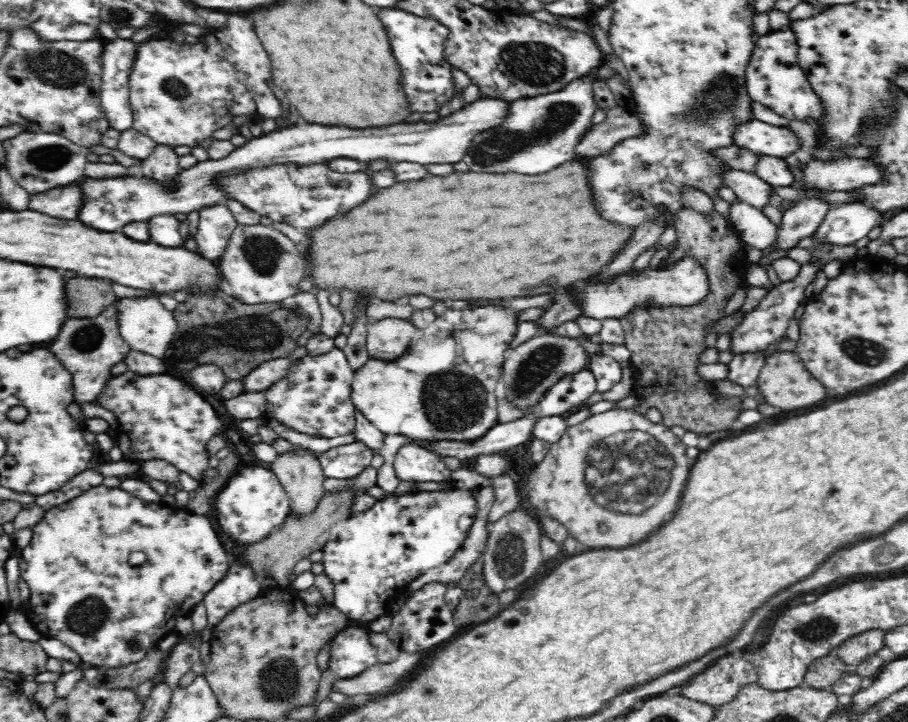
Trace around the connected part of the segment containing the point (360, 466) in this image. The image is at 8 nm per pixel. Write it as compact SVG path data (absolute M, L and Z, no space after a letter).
M360 440L330 448L319 456L323 475L334 479L356 476L370 464L374 454L376 451Z

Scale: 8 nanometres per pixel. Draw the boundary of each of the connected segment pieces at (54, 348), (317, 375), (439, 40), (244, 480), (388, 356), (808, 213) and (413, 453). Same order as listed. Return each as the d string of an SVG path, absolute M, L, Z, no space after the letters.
M111 305L96 317L70 317L48 346L48 351L70 373L73 402L78 406L97 400L111 376L111 369L122 361L130 350L119 335L117 326L115 309Z
M336 346L322 354L306 354L287 368L286 376L263 390L264 422L276 420L292 432L302 432L316 438L334 438L355 430L355 406L351 394L354 373L346 353Z
M381 8L378 18L382 20L392 56L400 68L400 86L406 94L408 110L413 112L436 112L454 97L452 64L445 56L445 41L450 32L437 20L422 18L396 8Z
M241 465L226 486L219 492L214 502L214 523L223 538L236 544L258 542L268 536L289 516L289 502L272 469L260 465Z
M382 318L370 326L368 353L372 359L385 361L398 358L410 346L416 328L400 318Z
M806 190L806 198L783 212L777 227L774 251L784 252L799 247L799 243L812 236L824 215L830 210L829 204L817 198L822 190Z
M414 443L399 448L392 468L400 482L448 482L451 472L438 454Z

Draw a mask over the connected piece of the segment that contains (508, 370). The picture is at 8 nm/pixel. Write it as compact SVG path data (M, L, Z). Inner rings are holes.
M541 332L532 333L528 340L521 342L516 348L509 349L504 358L501 378L506 400L518 409L525 409L532 406L564 376L587 370L590 355L584 346L586 342L601 344L602 339L599 334L568 337Z

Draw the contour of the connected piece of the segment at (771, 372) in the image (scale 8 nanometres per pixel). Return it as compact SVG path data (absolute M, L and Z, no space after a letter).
M776 352L764 358L762 368L756 381L756 386L766 400L766 404L780 410L800 410L820 402L824 396L822 384L806 372L802 359L795 352Z

